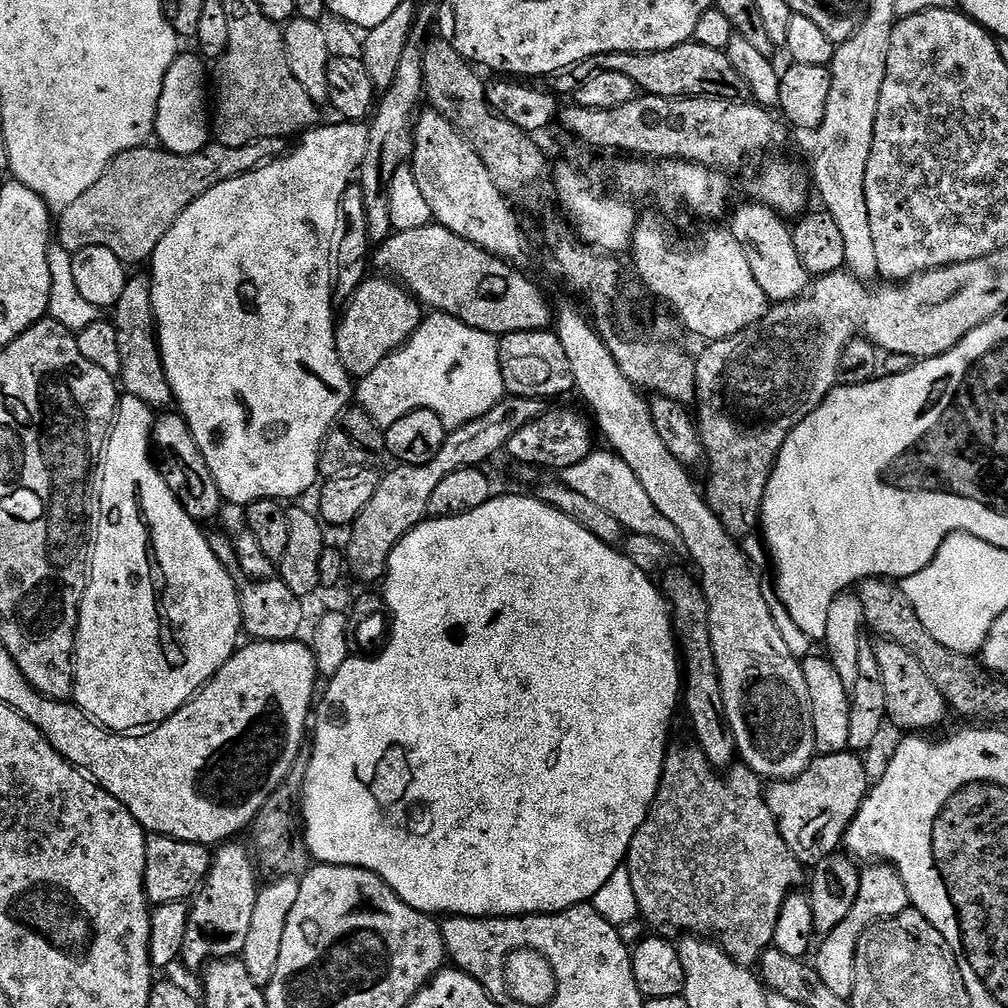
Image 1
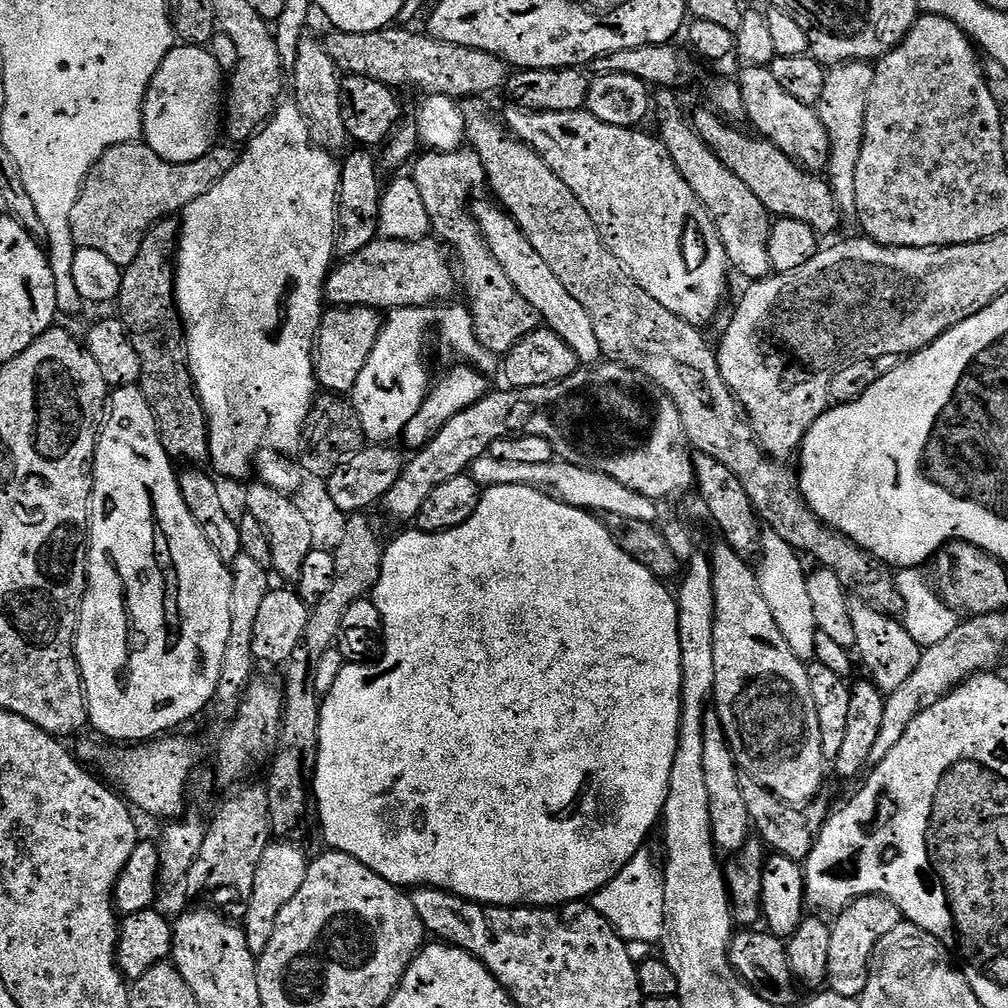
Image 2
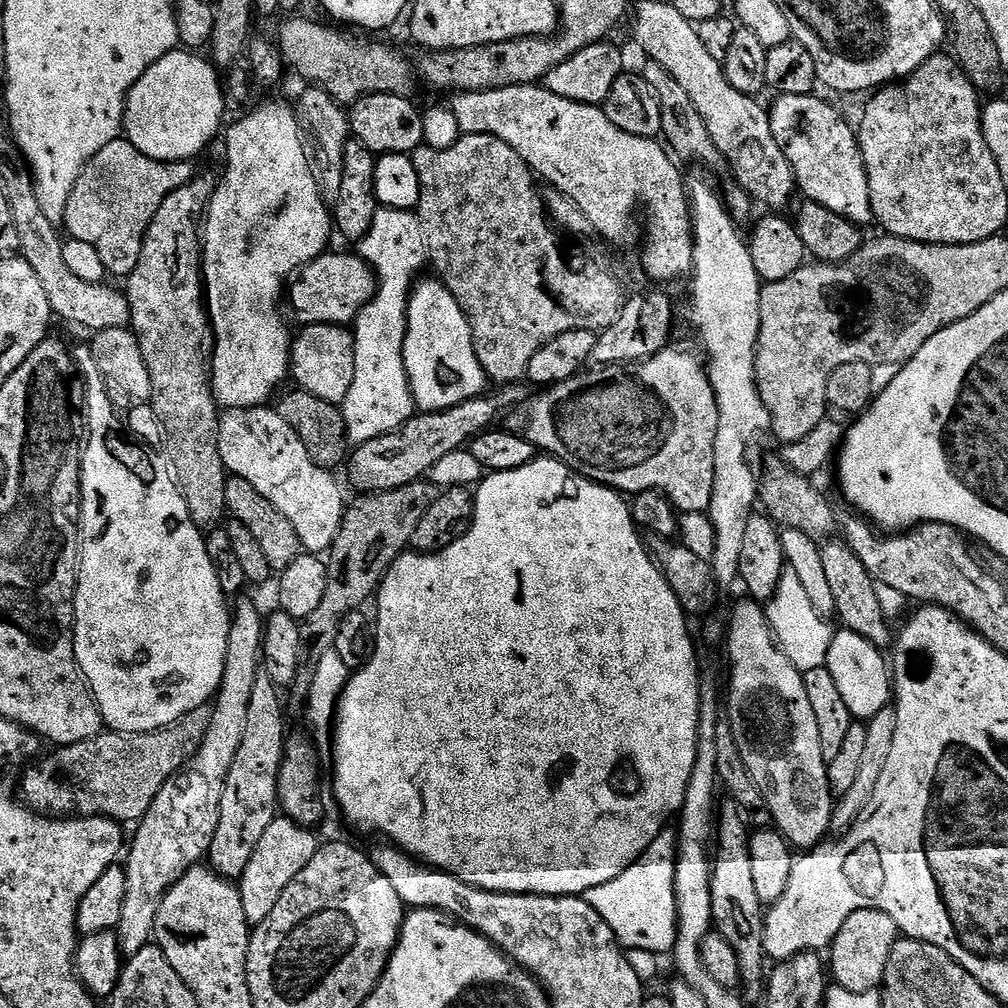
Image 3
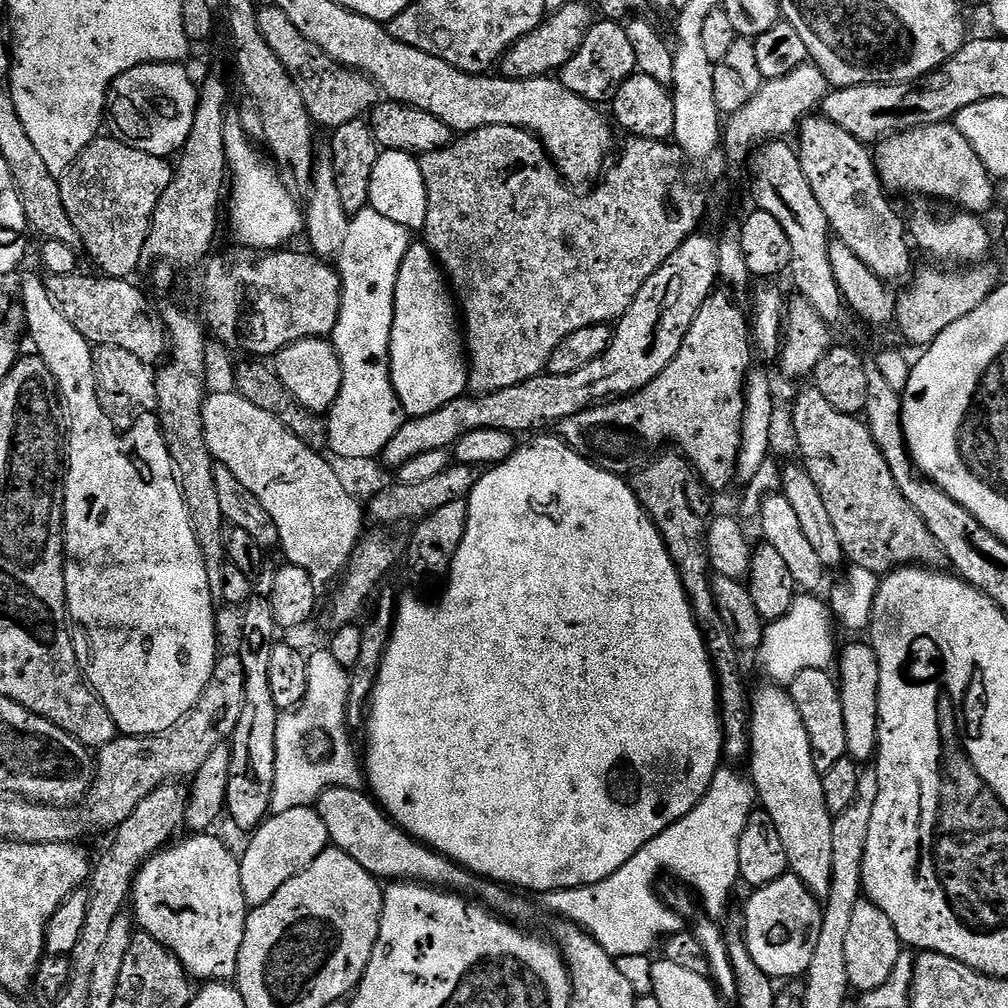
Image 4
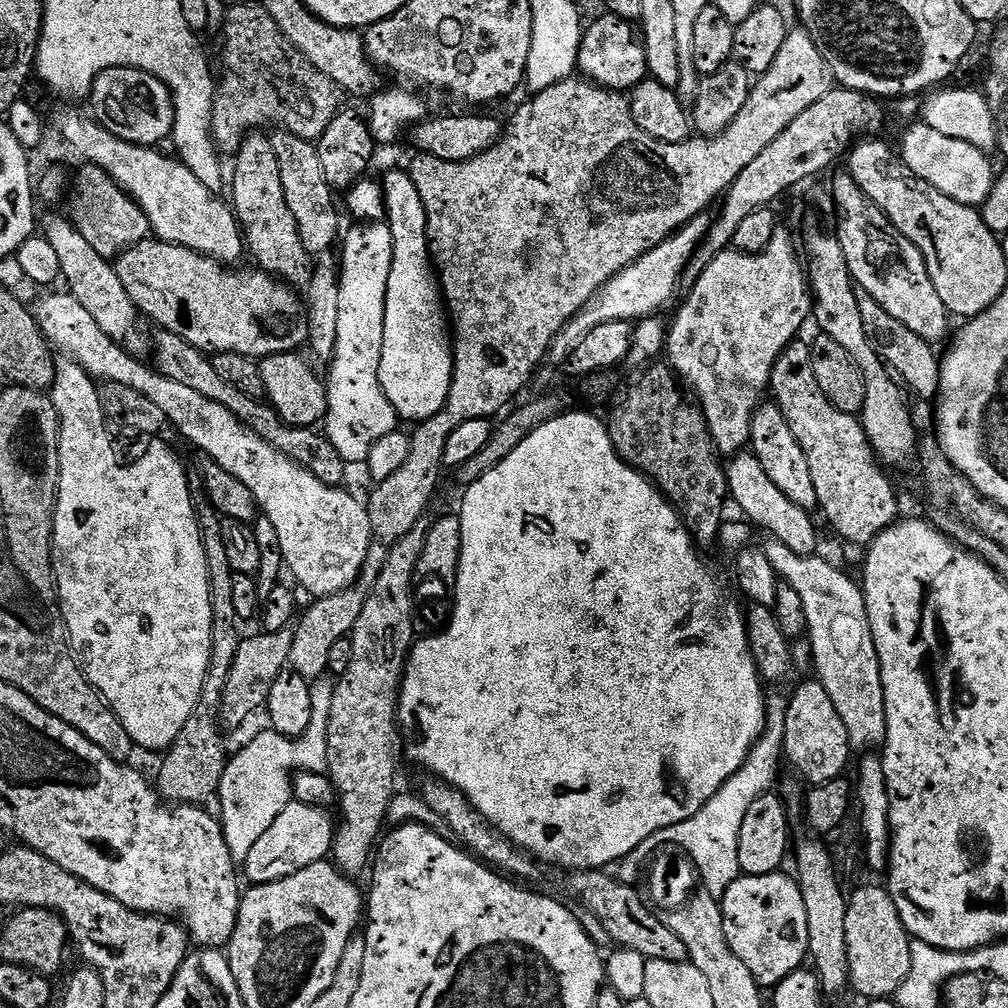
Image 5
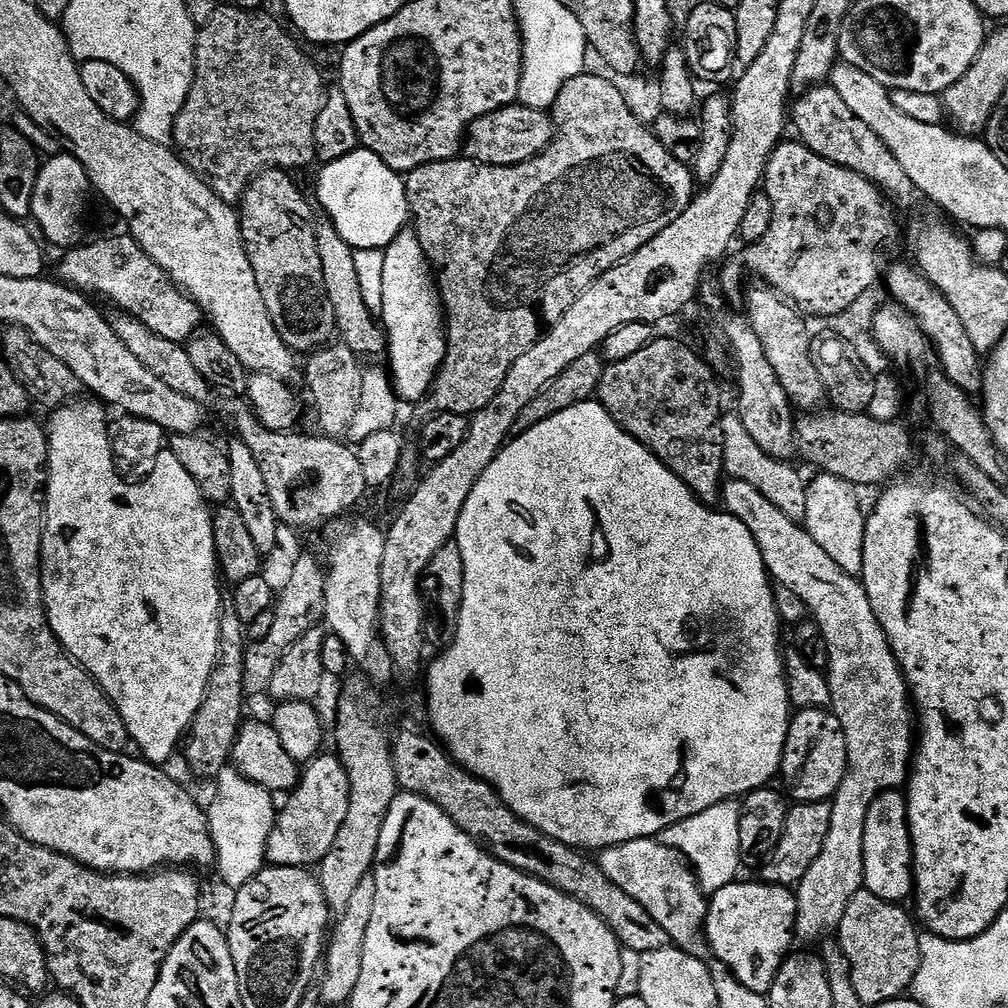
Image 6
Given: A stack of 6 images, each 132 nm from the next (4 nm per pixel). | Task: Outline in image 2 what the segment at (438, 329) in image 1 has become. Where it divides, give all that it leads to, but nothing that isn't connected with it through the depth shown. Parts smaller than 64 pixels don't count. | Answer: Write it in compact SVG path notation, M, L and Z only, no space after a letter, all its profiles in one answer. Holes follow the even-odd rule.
M429 306L426 308L393 308L387 313L378 334L378 342L374 344L374 350L370 352L370 358L366 358L366 366L362 370L362 374L358 374L358 382L352 387L350 393L351 402L358 414L358 422L362 422L365 437L373 445L388 446L393 443L392 439L395 436L396 439L403 437L406 422L410 422L410 418L414 418L414 414L418 414L422 402L428 397L430 379L428 380L428 364L424 361L424 343L428 340L428 331L431 328L436 328L440 324L441 338L464 359L461 361L475 366L485 374L492 374L495 368L497 371L497 357L481 346L474 330L472 313L468 311L467 307L460 306L457 312L452 312L449 316L442 317L441 320L440 311L439 307Z

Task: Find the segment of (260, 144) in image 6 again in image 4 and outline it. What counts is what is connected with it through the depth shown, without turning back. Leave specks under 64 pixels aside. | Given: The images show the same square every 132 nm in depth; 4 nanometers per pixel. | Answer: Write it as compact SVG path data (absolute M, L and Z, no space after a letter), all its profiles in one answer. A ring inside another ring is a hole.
M261 7L256 13L256 18L262 38L266 40L270 50L274 50L274 54L288 71L294 86L298 88L298 94L302 96L302 102L313 125L320 127L321 124L322 127L328 128L327 130L335 130L346 122L361 119L365 113L376 107L376 83L352 68L343 68L340 64L335 64L326 53L318 50L318 46L314 46L309 40L302 38L298 30L294 30L294 24L290 22L290 18L286 18L286 14L282 14L280 8Z

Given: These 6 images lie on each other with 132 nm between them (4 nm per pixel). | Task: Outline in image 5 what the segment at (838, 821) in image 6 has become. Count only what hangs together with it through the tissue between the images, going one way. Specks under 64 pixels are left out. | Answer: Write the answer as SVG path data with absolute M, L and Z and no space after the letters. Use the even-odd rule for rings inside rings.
M775 538L769 541L762 549L770 565L779 579L802 598L802 606L806 609L806 640L810 645L811 663L816 663L815 679L826 686L826 694L830 694L830 702L834 702L834 710L838 710L846 726L853 749L879 749L886 738L886 694L878 650L866 614L863 587L857 581L855 584L842 569L823 560L820 554L799 556L782 541Z

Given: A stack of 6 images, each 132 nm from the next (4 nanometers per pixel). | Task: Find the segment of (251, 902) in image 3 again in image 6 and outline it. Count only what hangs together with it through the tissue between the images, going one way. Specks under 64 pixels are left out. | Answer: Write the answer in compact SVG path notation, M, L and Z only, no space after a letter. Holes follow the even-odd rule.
M317 756L303 769L300 783L285 800L288 801L279 809L268 839L267 863L273 868L307 869L319 865L320 860L330 854L334 838L338 838L338 830L342 830L342 822L346 822L346 810L350 810L350 778L346 778L340 757Z

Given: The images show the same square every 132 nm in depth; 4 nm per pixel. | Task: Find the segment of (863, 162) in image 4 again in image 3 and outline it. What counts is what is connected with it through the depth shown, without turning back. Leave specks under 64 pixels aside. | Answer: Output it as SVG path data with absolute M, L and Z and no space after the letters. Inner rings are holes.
M816 94L777 95L768 113L770 130L774 130L774 138L782 154L786 154L786 162L790 162L796 176L796 187L801 193L804 191L805 201L826 206L826 210L834 210L834 214L846 218L851 224L871 225L874 217L870 206L870 186L857 129L844 121L843 114L834 105L818 97Z

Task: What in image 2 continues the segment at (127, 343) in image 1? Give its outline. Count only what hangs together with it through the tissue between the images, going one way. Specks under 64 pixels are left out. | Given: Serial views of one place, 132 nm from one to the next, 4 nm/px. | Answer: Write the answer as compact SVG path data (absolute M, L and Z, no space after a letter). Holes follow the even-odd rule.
M169 218L160 220L149 232L144 233L142 246L134 262L123 269L124 277L120 287L118 319L124 324L128 338L141 360L141 376L138 386L148 403L148 410L156 419L158 442L173 461L189 460L192 466L200 466L209 459L208 454L208 419L196 393L196 381L192 379L192 369L188 359L188 349L184 339L184 323L176 309L176 249L180 246L180 220Z

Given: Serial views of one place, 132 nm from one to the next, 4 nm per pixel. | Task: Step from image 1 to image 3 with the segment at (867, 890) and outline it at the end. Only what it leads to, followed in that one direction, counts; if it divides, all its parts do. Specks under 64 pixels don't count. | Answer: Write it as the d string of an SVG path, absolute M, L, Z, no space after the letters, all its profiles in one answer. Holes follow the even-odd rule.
M877 908L858 910L842 922L842 930L838 930L832 939L830 949L830 976L835 987L850 990L854 994L866 994L877 991L884 983L886 962L890 962L890 950L894 950L898 933L894 926L894 918L890 914L882 914Z

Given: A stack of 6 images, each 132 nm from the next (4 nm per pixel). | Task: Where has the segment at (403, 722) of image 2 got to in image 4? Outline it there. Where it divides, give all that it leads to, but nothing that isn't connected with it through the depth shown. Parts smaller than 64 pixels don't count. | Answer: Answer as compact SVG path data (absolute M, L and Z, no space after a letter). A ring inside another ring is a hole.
M548 434L537 435L535 437L537 440L530 441L525 448L524 445L517 447L515 454L504 464L489 467L467 497L466 538L462 538L462 546L458 546L458 554L452 563L452 570L446 577L448 589L445 590L444 597L437 604L427 604L426 601L419 600L416 596L403 597L401 595L399 597L396 615L392 622L392 637L389 638L384 651L380 673L366 713L366 729L368 728L366 784L376 803L391 816L392 821L410 833L415 840L421 840L429 848L441 852L443 856L448 856L455 864L461 864L475 876L494 880L497 884L511 886L516 890L529 888L537 894L590 886L594 882L602 882L610 878L614 870L622 870L622 866L626 866L626 862L630 862L630 858L634 858L634 854L638 854L642 846L658 838L658 834L662 834L662 830L666 830L674 822L686 818L686 814L690 814L690 810L694 810L694 806L702 802L706 790L710 790L710 782L714 774L721 767L724 754L724 731L720 725L720 696L716 692L716 675L704 645L704 636L694 622L694 614L686 598L686 590L682 590L682 578L678 578L678 570L654 522L644 512L638 498L632 493L631 483L625 477L616 476L612 472L602 470L596 464L591 464L585 456L579 456L567 442L561 440L559 435L544 435Z

